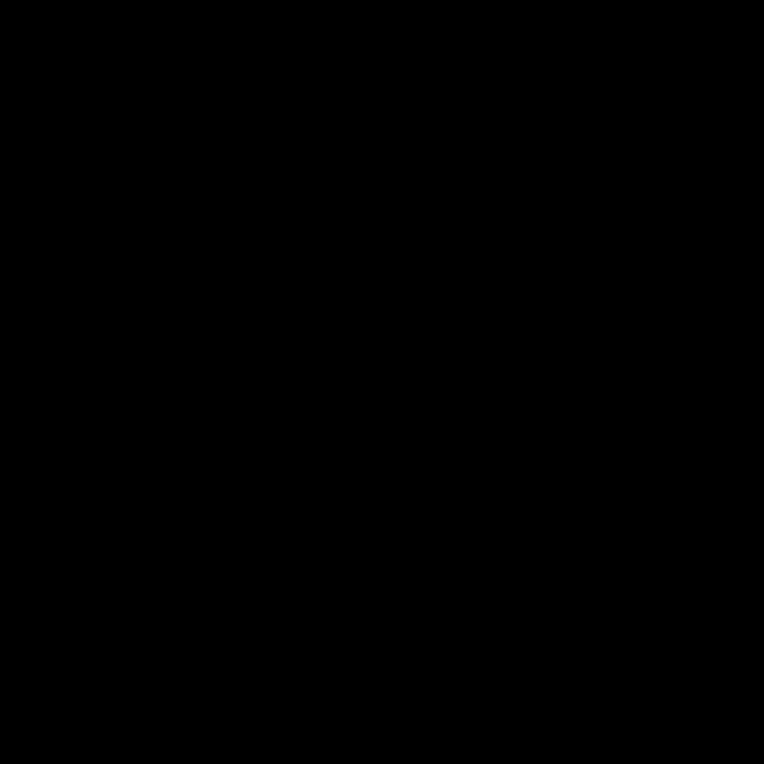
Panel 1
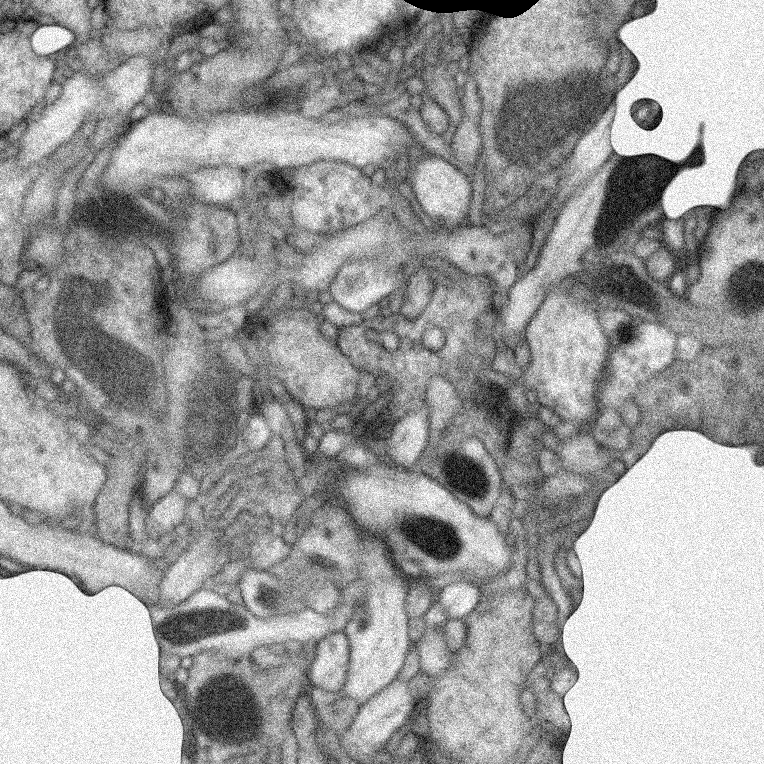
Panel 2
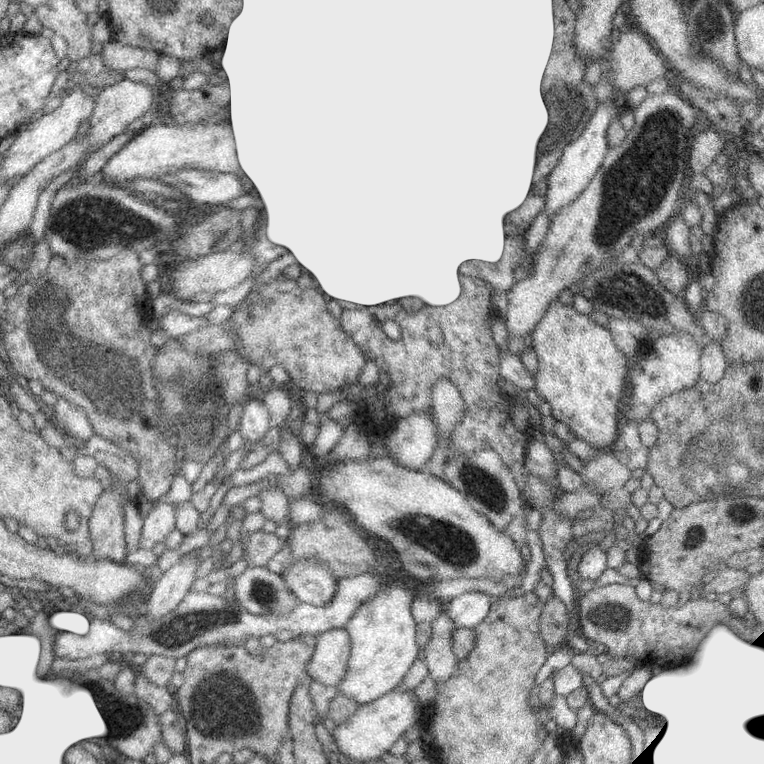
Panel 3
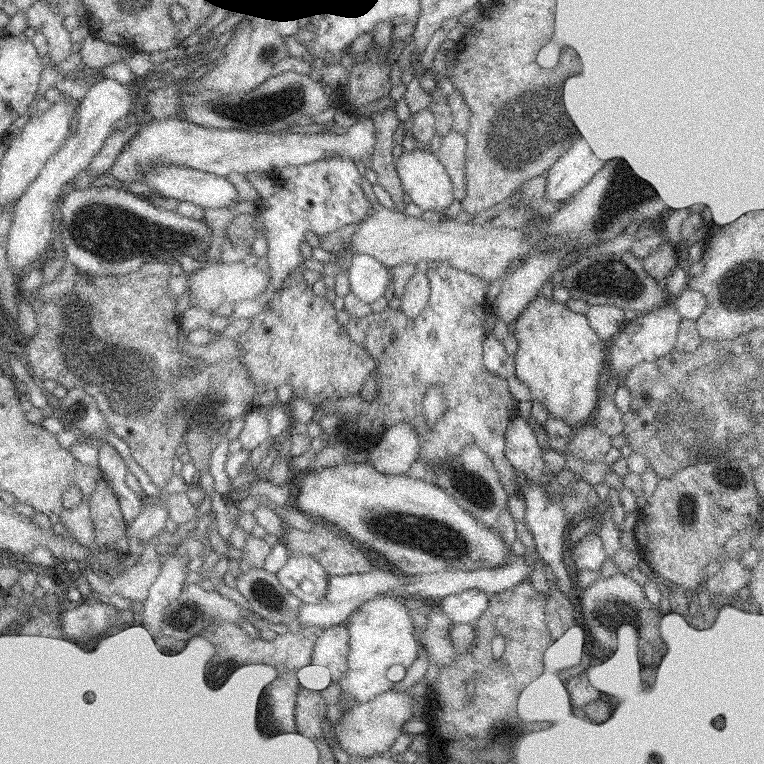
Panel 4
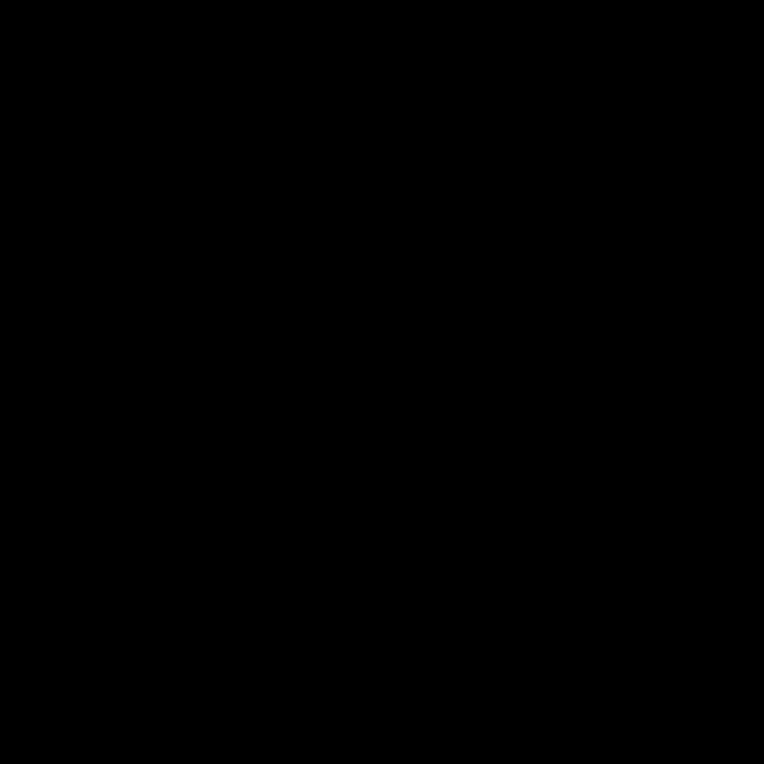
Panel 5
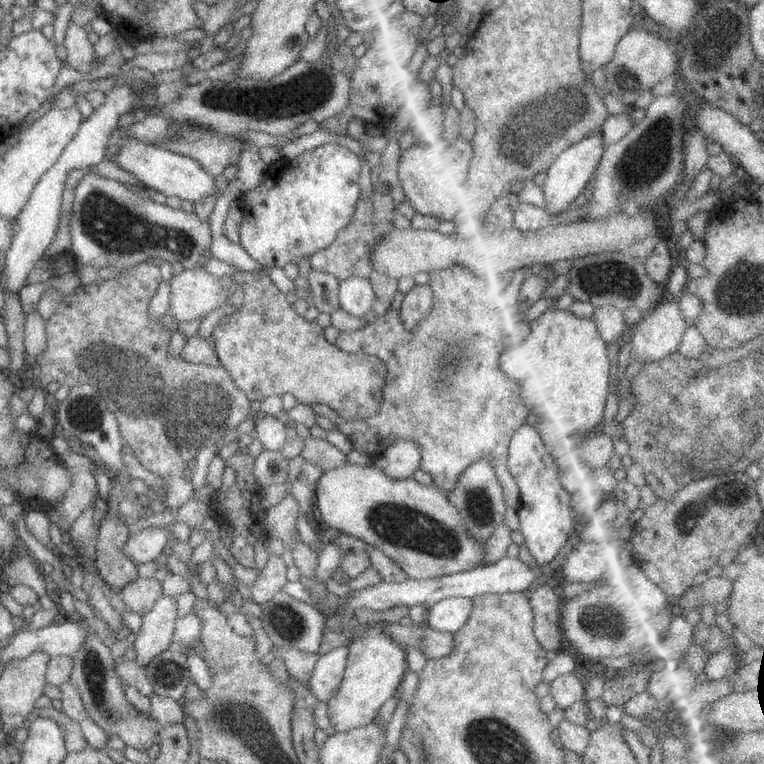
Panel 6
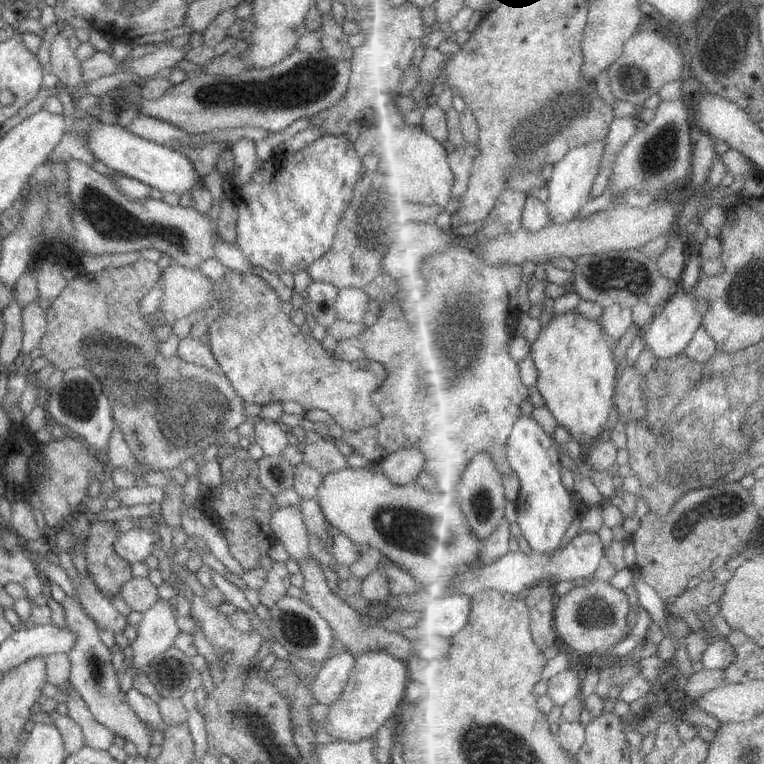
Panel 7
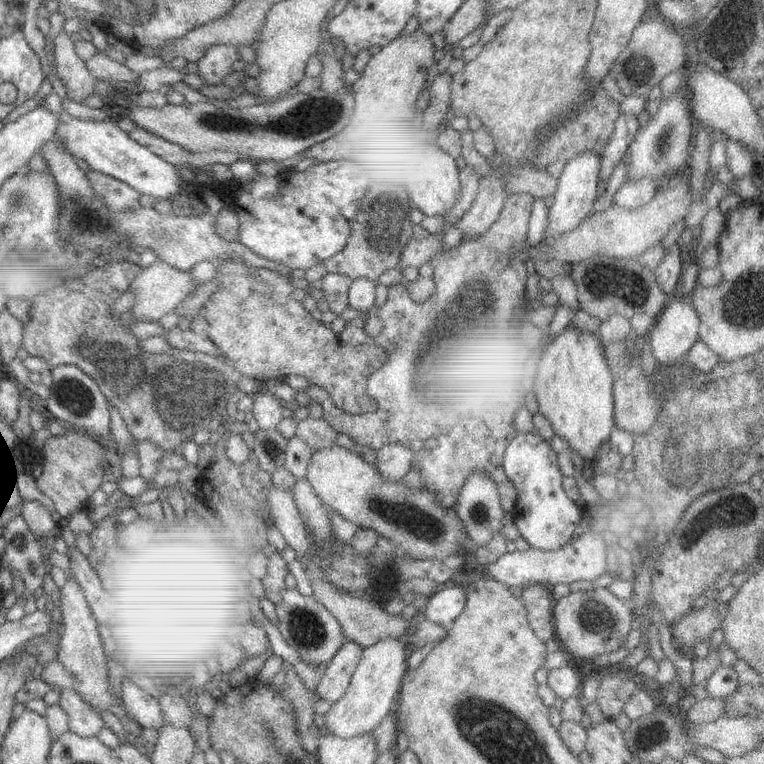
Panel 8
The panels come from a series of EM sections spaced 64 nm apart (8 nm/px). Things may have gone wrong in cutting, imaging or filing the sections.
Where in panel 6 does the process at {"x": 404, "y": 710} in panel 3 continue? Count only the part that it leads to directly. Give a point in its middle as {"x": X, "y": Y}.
{"x": 344, "y": 758}

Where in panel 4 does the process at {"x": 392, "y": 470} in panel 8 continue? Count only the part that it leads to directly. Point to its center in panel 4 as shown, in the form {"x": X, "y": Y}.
{"x": 396, "y": 452}

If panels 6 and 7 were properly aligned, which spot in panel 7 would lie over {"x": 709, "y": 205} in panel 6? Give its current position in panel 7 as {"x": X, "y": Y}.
{"x": 723, "y": 200}

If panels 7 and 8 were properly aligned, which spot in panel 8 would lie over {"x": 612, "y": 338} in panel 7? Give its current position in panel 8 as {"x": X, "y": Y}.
{"x": 611, "y": 347}

